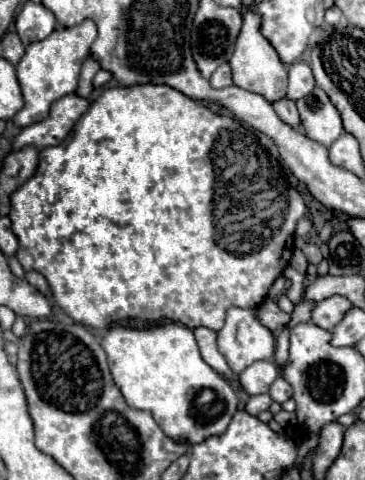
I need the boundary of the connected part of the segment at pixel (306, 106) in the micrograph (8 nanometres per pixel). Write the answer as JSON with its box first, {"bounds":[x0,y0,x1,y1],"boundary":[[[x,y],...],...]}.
{"bounds":[297,87,343,147],"boundary":[[[319,87],[313,89],[311,95],[297,101],[301,125],[305,129],[305,135],[313,141],[329,147],[337,137],[343,133],[341,117],[335,105],[329,101],[327,93]]]}

